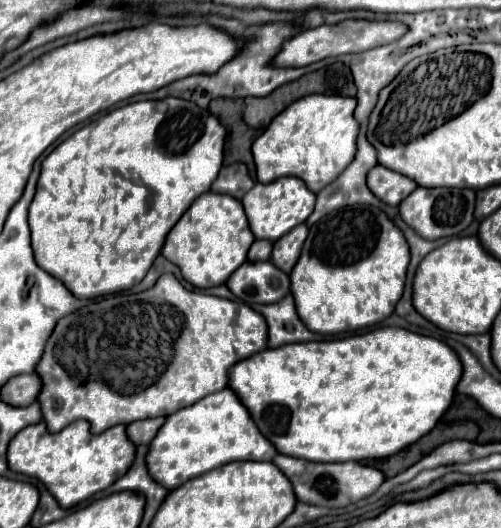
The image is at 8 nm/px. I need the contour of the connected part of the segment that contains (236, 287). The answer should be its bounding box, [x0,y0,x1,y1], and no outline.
[226,262,290,304]

